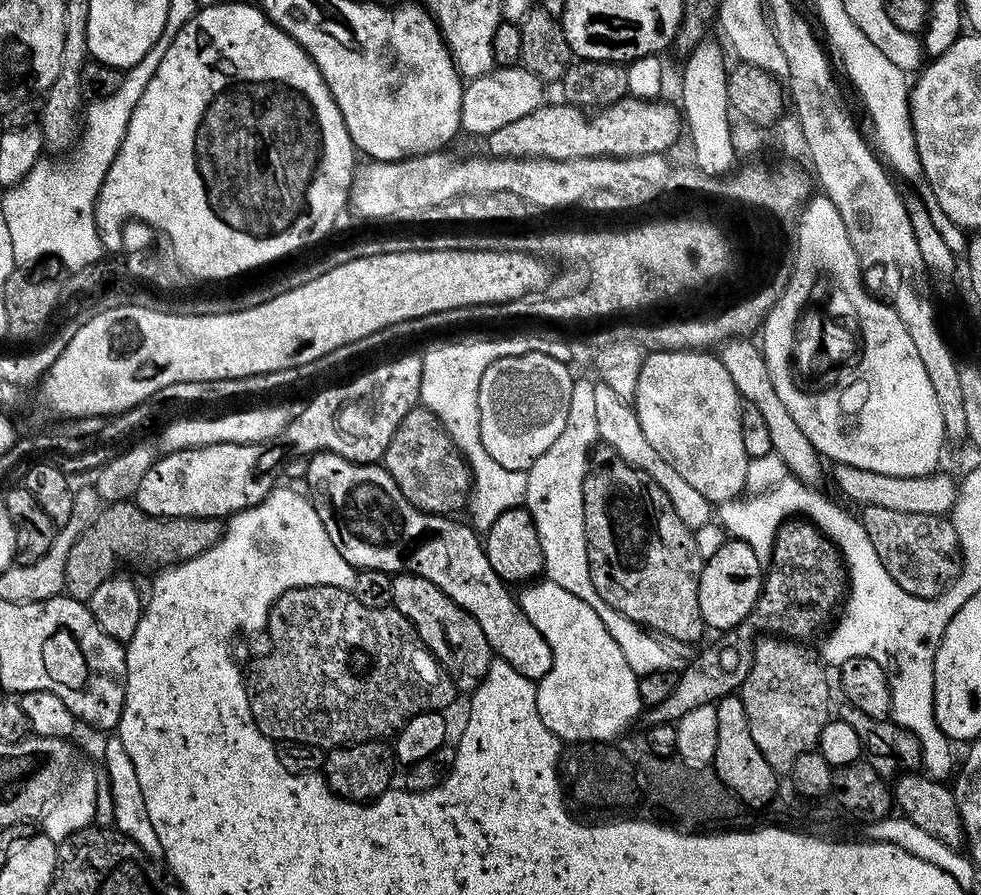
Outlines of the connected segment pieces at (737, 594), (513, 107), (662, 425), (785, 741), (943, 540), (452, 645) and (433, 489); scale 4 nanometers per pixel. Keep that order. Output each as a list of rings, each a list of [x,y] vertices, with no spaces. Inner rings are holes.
[[[733,538],[725,539],[718,550],[715,550],[712,557],[703,561],[700,570],[700,585],[698,586],[698,606],[704,619],[705,625],[709,629],[717,628],[718,631],[724,632],[727,628],[736,628],[752,611],[757,611],[761,603],[762,591],[762,567],[758,558],[754,556],[754,551],[744,540]]]
[[[500,66],[485,76],[471,77],[465,83],[462,94],[460,127],[465,133],[473,132],[480,138],[486,138],[494,130],[539,108],[545,99],[544,88],[545,85],[541,80],[523,66]]]
[[[674,349],[672,352],[654,352],[649,351],[642,362],[642,370],[638,374],[638,386],[634,397],[634,407],[636,409],[636,417],[642,426],[642,434],[646,434],[646,442],[650,442],[650,446],[654,446],[654,450],[658,450],[662,454],[662,458],[666,458],[666,462],[670,462],[678,470],[678,474],[682,474],[682,478],[686,482],[690,482],[690,486],[695,484],[716,484],[716,480],[724,480],[724,484],[736,484],[736,488],[745,491],[747,482],[747,468],[749,464],[748,455],[746,454],[746,446],[742,446],[742,426],[740,425],[740,406],[742,403],[741,396],[735,388],[734,382],[731,380],[730,373],[726,370],[719,355],[712,354],[708,350],[684,351],[682,349]],[[651,408],[657,408],[660,413],[650,414]]]
[[[787,638],[764,640],[750,656],[748,677],[738,689],[738,695],[746,712],[750,738],[754,738],[754,746],[762,752],[762,758],[770,762],[770,766],[778,774],[788,774],[792,764],[804,752],[811,752],[820,743],[822,726],[830,719],[828,713],[828,676],[825,665],[816,660],[804,649],[805,645]]]
[[[863,506],[859,520],[864,524],[882,566],[910,594],[923,600],[939,596],[958,575],[958,537],[947,519],[926,514],[902,514],[882,506]]]
[[[415,574],[393,575],[391,607],[408,619],[420,643],[439,660],[441,668],[457,685],[465,684],[472,690],[483,680],[494,659],[486,634],[475,618],[434,586],[434,582]]]
[[[411,408],[402,418],[390,446],[384,451],[382,467],[394,478],[398,490],[421,512],[451,513],[451,508],[465,507],[472,490],[472,474],[464,456],[456,449],[448,431],[429,408]]]

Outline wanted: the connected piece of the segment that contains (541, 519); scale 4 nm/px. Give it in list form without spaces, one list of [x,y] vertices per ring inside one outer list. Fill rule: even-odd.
[[[576,378],[573,382],[566,426],[550,447],[527,468],[528,485],[524,499],[528,513],[534,518],[534,526],[538,530],[544,555],[543,575],[562,586],[562,590],[582,598],[582,602],[586,602],[596,611],[598,618],[602,618],[602,622],[608,627],[608,633],[612,635],[614,642],[618,642],[630,670],[636,673],[637,677],[643,678],[652,672],[671,669],[672,652],[663,639],[657,638],[651,631],[614,610],[614,606],[607,604],[598,594],[598,590],[594,590],[584,525],[584,479],[590,467],[590,457],[599,440],[598,402],[594,399],[594,383],[591,379]]]

